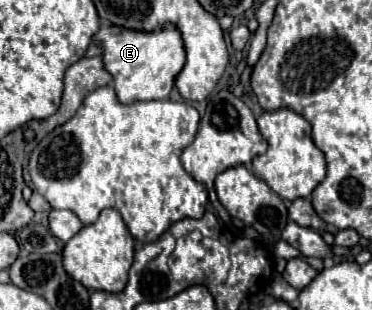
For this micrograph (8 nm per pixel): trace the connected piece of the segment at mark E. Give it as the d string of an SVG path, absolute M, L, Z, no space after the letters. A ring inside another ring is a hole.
M164 23L152 33L124 29L118 25L102 25L100 31L94 35L94 41L98 41L104 47L102 61L106 71L114 77L114 89L122 103L168 99L170 91L176 85L180 69L184 69L184 41L180 31L172 23Z

